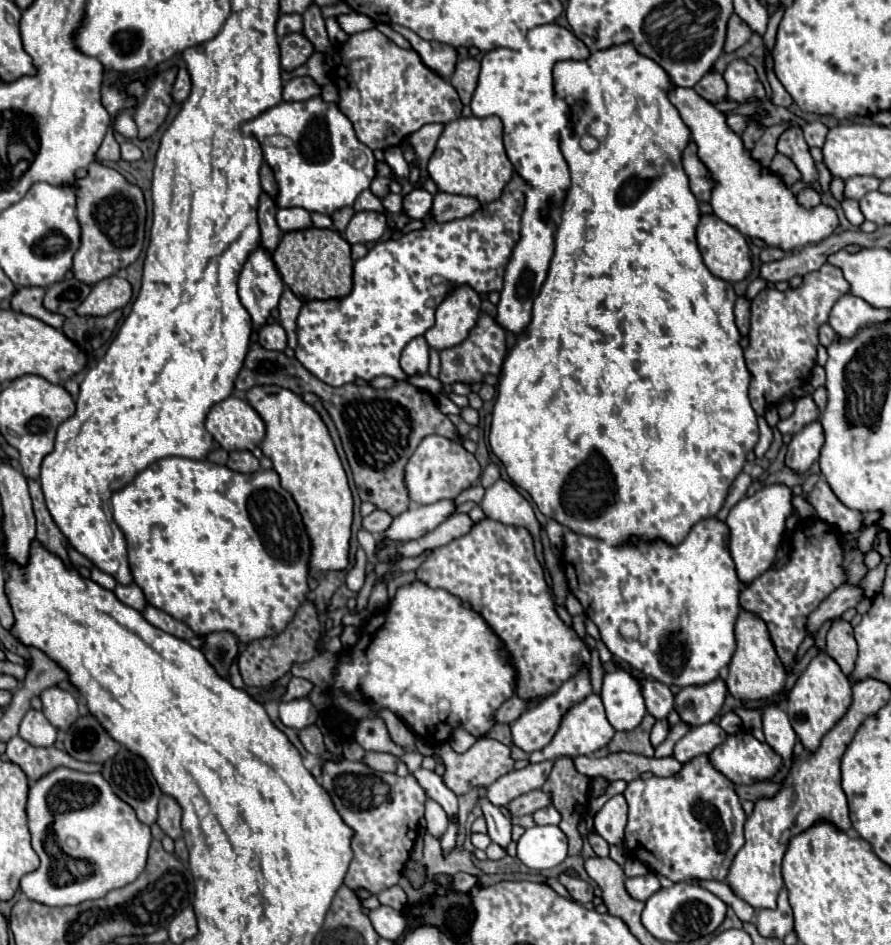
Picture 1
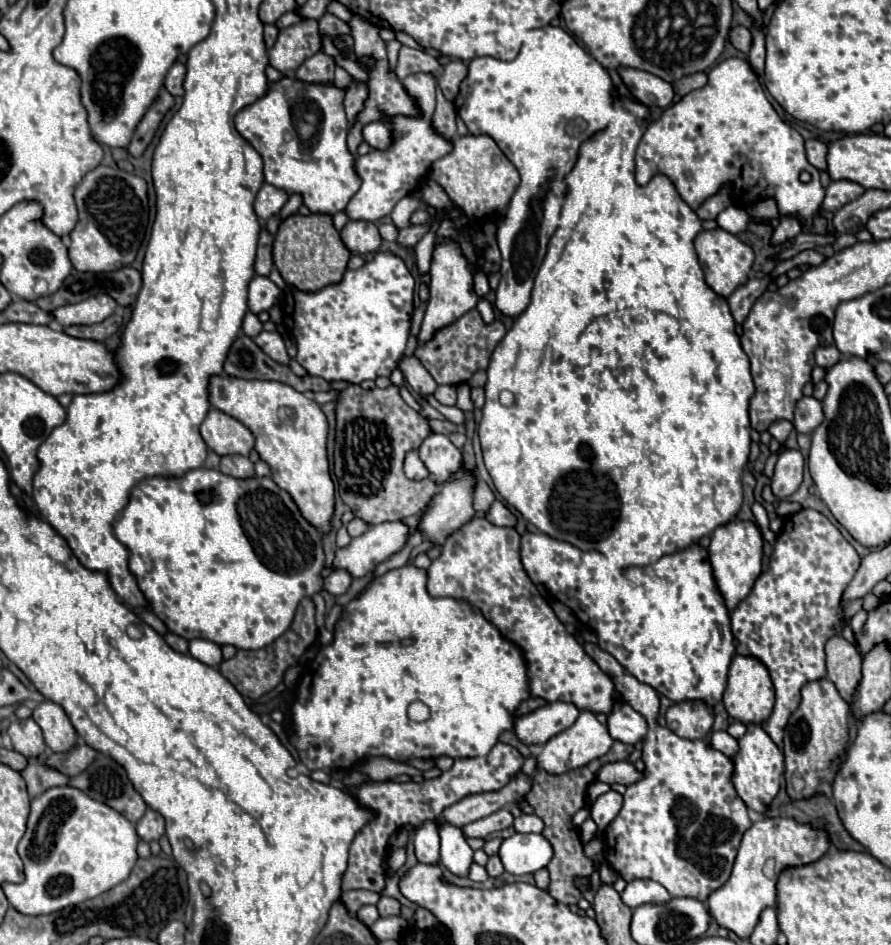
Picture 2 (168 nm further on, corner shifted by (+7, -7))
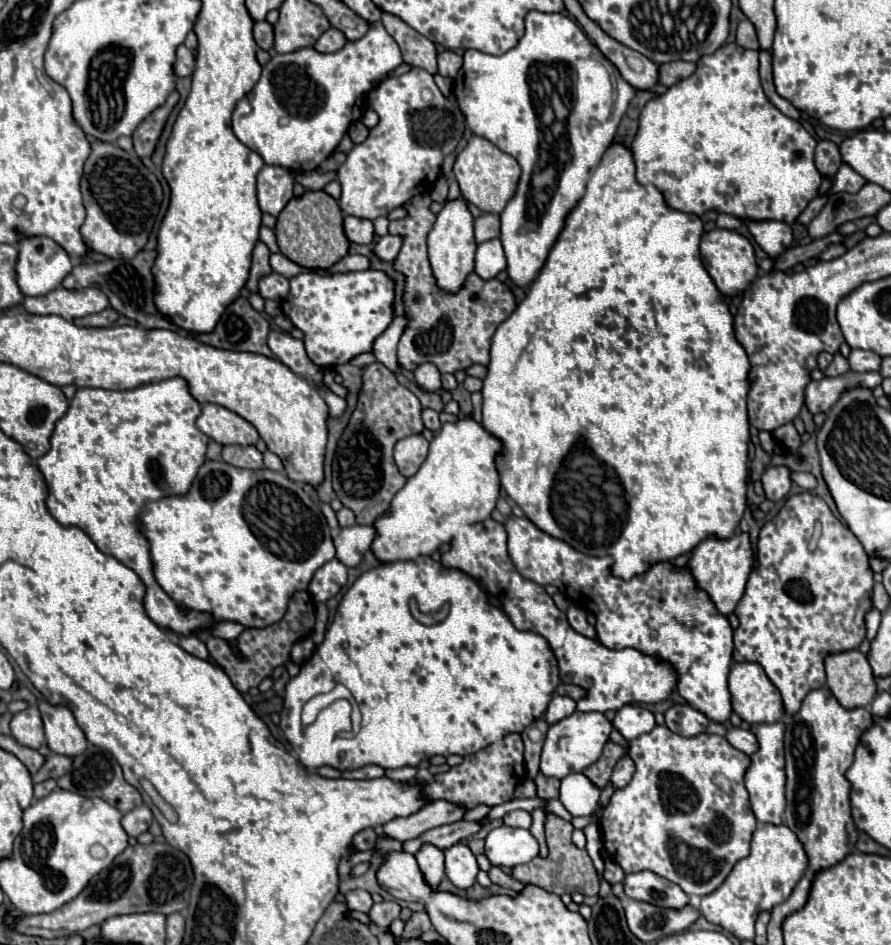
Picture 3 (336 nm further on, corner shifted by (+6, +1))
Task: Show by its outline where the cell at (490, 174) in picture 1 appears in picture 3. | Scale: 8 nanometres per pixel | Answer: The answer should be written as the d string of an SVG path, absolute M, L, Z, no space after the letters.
M471 136L467 146L455 158L453 174L459 182L463 198L467 202L475 204L483 212L499 214L505 208L505 204L509 202L509 198L515 194L515 188L517 188L517 182L519 182L519 176L521 176L521 166L513 156L501 152L487 138Z

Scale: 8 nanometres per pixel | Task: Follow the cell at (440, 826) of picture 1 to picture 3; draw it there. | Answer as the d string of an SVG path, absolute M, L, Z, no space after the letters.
M423 844L419 848L419 852L415 854L417 862L419 862L419 868L425 876L425 880L429 882L429 886L437 888L439 882L443 880L445 876L445 868L443 868L443 852L433 846L433 844Z

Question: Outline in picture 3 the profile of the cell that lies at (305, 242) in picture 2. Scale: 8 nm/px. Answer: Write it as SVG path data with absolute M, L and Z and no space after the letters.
M323 190L305 192L301 198L293 198L277 218L275 236L281 254L309 270L327 270L335 262L339 262L349 250L349 240L343 232L341 208Z

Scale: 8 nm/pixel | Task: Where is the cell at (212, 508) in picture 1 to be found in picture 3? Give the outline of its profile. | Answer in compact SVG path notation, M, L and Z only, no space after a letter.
M207 460L199 468L199 472L197 472L197 476L195 476L187 494L165 496L161 500L149 502L143 508L143 512L139 514L139 524L141 524L141 534L147 538L147 542L151 546L151 562L153 562L155 580L165 590L167 596L171 596L177 604L185 606L187 610L197 610L197 612L211 614L211 618L215 622L237 622L245 628L265 628L269 624L279 622L285 616L287 602L291 600L295 590L307 590L315 570L321 568L325 562L335 558L335 546L333 546L333 540L331 540L331 530L327 526L327 520L325 520L321 508L317 506L317 502L311 500L311 496L303 490L303 486L299 482L289 480L285 472L275 472L275 470L267 470L267 468L243 470L243 468L229 466L223 460L215 460L215 462Z

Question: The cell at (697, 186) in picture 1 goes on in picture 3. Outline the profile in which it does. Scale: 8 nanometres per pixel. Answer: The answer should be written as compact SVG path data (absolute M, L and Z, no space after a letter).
M725 44L721 46L717 52L699 58L697 62L697 70L693 76L677 82L675 86L671 86L665 94L649 100L645 104L645 108L641 110L639 116L639 130L637 136L631 144L633 150L633 158L635 158L635 166L637 166L637 182L639 184L655 184L667 204L675 210L683 210L683 212L693 212L697 216L701 216L707 210L717 210L717 212L725 212L725 214L733 214L737 218L743 220L781 220L787 224L795 224L799 214L807 208L807 204L819 194L819 184L821 184L821 174L813 164L813 150L815 150L815 138L793 118L785 116L781 110L777 110L769 98L765 96L761 82L759 82L759 60L757 60L757 52L755 50L747 50L741 48L739 44Z

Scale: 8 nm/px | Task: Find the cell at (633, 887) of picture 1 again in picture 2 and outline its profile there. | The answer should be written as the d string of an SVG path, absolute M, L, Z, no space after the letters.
M632 880L622 892L622 902L630 908L638 908L642 904L664 904L670 900L670 892L652 880Z

